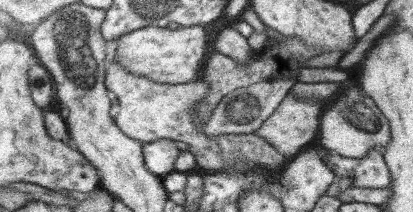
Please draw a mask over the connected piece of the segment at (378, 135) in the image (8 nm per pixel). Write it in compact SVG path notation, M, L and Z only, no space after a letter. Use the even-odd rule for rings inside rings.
M352 83L335 101L323 108L318 119L319 144L325 148L324 151L356 159L364 157L369 149L381 152L389 142L390 132L387 119L375 107L373 100L362 93L360 86L357 88Z

